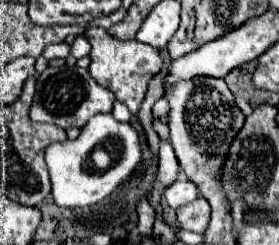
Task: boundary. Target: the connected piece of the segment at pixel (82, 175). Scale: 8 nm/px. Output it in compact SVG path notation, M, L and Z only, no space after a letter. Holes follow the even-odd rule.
M99 113L89 119L87 127L81 131L81 135L75 141L67 139L65 143L49 145L45 151L45 161L47 161L49 177L51 177L53 203L59 207L87 207L111 195L135 171L137 163L141 161L139 135L133 129L133 125L119 123L117 119L113 119L111 113L107 115ZM107 143L117 143L117 149L115 149L117 155L113 155L111 165L107 169L97 169L95 173L87 171L87 161L91 159L91 153L97 147L107 147Z

